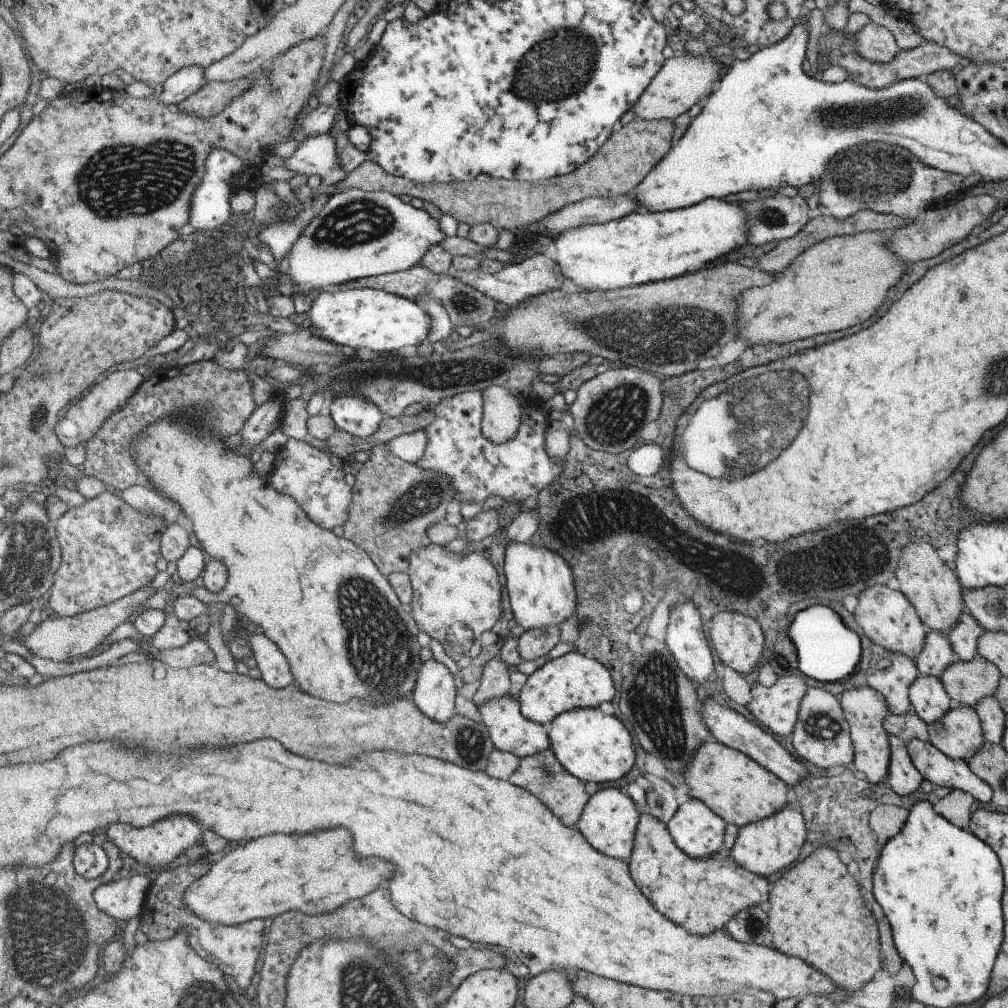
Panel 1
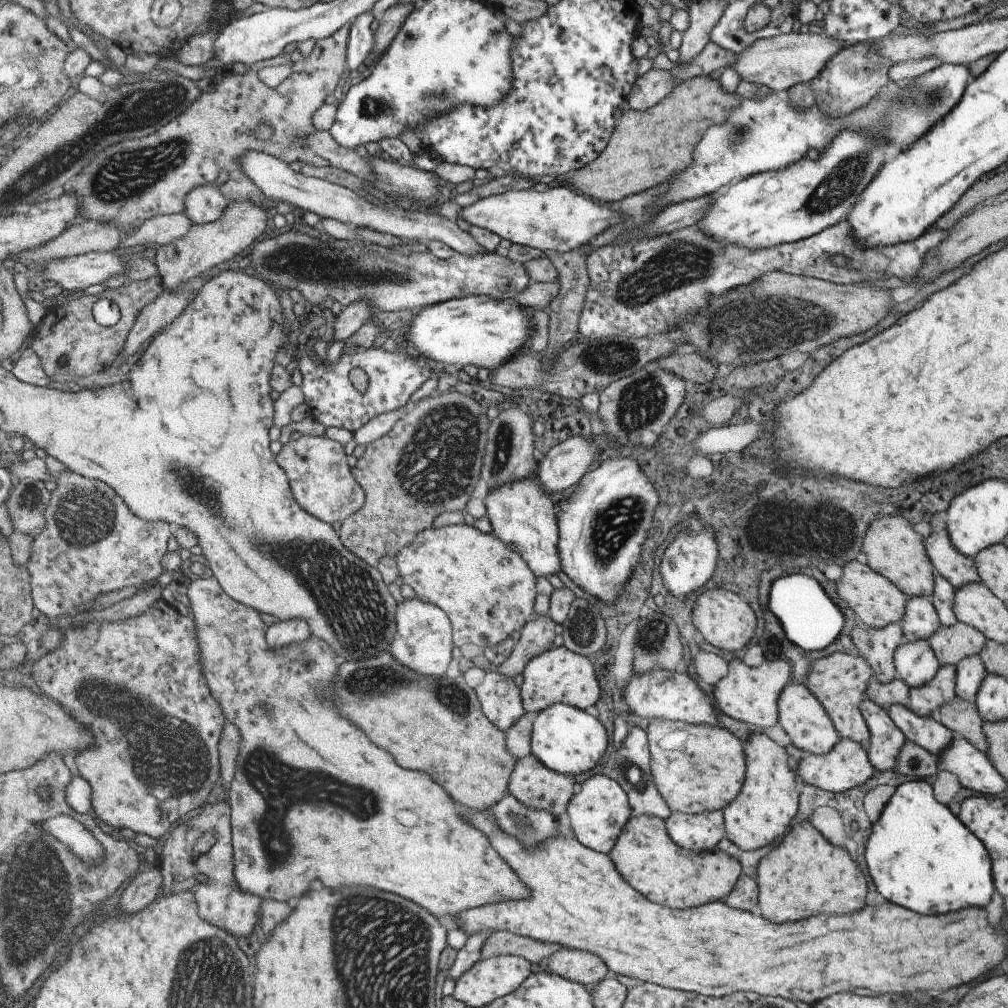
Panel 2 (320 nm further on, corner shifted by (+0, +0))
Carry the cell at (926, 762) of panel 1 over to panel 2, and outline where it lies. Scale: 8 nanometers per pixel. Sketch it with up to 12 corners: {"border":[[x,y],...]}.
{"border":[[891,706],[895,728],[937,758],[953,735],[934,716]]}

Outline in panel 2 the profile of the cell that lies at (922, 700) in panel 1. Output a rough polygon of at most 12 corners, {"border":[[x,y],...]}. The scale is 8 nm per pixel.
{"border":[[926,640],[903,641],[893,652],[896,677],[911,688],[939,668]]}

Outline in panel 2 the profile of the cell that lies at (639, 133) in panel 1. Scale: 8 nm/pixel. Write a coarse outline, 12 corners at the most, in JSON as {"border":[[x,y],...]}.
{"border":[[718,80],[626,112],[596,161],[561,183],[605,203],[691,164],[739,104]]}

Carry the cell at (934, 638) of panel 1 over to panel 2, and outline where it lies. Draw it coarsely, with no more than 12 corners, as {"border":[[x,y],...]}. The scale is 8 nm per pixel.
{"border":[[926,596],[906,598],[899,622],[907,642],[929,640],[939,620]]}

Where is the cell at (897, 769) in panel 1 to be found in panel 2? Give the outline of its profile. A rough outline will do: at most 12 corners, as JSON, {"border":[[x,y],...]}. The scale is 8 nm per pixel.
{"border":[[866,696],[859,711],[876,771],[892,771],[906,738]]}

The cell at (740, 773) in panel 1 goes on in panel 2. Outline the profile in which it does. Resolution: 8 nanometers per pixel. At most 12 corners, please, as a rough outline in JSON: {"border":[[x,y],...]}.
{"border":[[652,719],[653,787],[670,813],[722,811],[743,742],[721,725]]}

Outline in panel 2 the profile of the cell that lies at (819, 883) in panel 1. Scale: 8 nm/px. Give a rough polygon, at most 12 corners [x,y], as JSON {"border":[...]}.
{"border":[[796,824],[757,864],[771,922],[849,914],[867,882]]}

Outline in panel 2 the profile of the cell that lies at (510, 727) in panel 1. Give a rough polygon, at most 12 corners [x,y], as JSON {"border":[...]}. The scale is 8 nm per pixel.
{"border":[[494,669],[474,690],[503,732],[527,714],[521,686]]}

